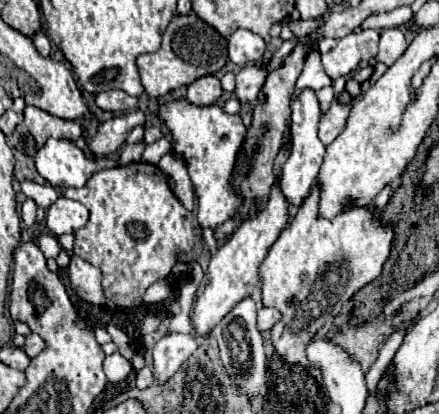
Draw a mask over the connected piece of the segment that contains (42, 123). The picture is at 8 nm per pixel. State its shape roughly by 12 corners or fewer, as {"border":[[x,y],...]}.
{"border":[[38,107],[24,109],[24,127],[42,147],[48,137],[76,141],[80,121]]}

